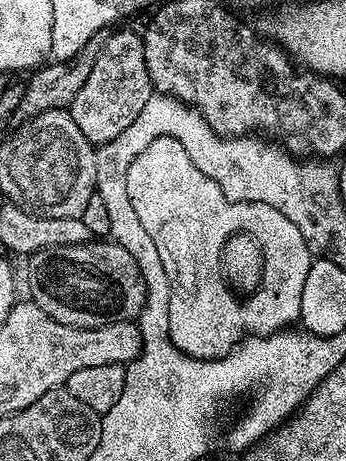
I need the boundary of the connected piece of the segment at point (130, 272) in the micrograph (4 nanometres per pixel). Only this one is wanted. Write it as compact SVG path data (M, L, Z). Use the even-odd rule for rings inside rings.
M76 244L39 250L28 257L29 296L55 322L76 328L98 328L124 320L136 321L145 308L145 279L122 244Z

